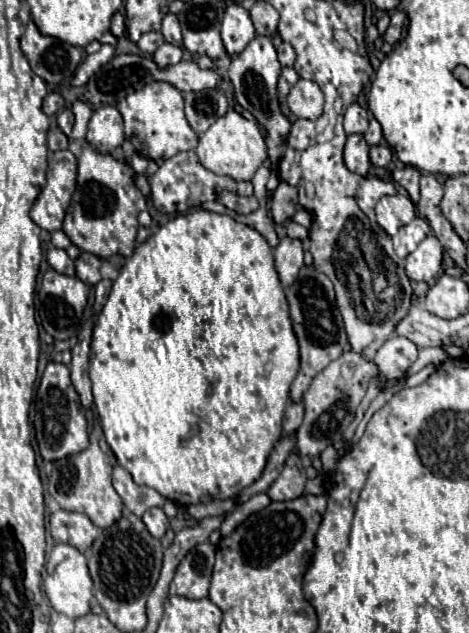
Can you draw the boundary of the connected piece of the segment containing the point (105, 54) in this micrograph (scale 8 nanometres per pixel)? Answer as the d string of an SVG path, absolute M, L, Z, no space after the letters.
M103 45L97 53L87 55L87 57L81 61L81 67L77 69L77 73L75 73L73 81L71 81L71 85L75 85L75 87L85 85L87 79L89 79L101 65L105 65L107 61L111 61L113 55L115 55L115 47L113 47L113 45Z

